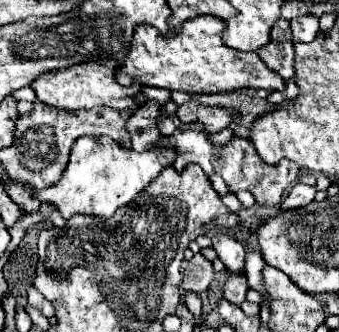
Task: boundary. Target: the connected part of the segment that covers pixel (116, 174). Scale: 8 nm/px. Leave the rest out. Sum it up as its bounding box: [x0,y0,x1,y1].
[31,136,175,218]

